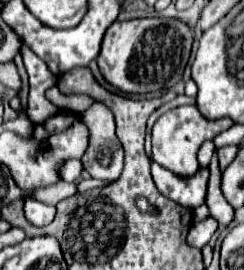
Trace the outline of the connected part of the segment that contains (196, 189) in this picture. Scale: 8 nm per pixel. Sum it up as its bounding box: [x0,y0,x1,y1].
[151,163,209,209]

